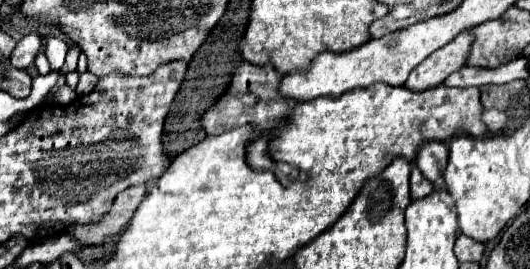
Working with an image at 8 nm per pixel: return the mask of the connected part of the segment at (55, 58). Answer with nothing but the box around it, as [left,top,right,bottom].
[47,37,67,71]

